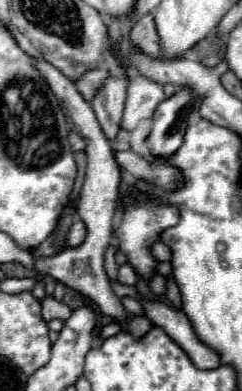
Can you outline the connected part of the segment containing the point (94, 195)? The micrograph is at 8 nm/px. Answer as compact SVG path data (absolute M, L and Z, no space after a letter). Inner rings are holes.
M34 59L34 65L38 69L38 73L48 81L52 93L56 95L56 99L60 101L64 115L68 119L68 123L72 125L72 129L84 137L86 141L86 155L88 155L88 169L86 169L86 181L84 187L80 191L80 201L78 201L78 217L84 221L86 225L86 239L82 245L78 247L66 247L60 253L52 255L52 257L44 257L36 263L36 269L40 273L52 275L54 279L62 281L66 287L74 289L76 293L82 293L84 297L92 299L102 315L108 315L114 319L114 323L118 323L122 327L122 331L130 333L132 337L140 339L144 337L144 333L148 333L152 329L152 323L148 321L148 317L138 317L132 315L130 311L126 311L126 307L122 305L122 301L114 295L112 287L110 287L110 279L104 271L104 249L110 243L112 237L112 221L114 221L114 213L118 207L118 183L120 183L120 165L114 157L114 151L110 147L110 141L104 137L100 123L96 121L96 115L92 113L92 107L82 99L80 91L76 89L76 85L64 77L54 65L46 63L44 59Z

